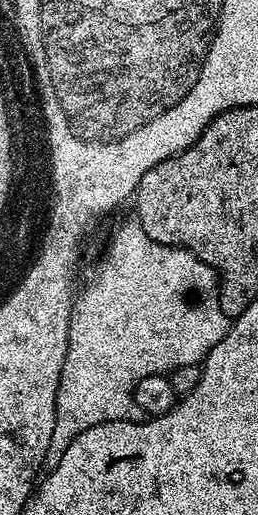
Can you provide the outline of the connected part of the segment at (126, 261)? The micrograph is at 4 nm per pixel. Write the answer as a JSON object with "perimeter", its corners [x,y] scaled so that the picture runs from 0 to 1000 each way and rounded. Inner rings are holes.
{"perimeter":[[[531,423],[488,427],[442,450],[442,460],[426,466],[426,476],[411,482],[411,491],[395,497],[395,507],[380,513],[380,530],[364,536],[364,546],[337,555],[298,577],[283,608],[271,616],[271,662],[264,664],[264,687],[248,695],[248,718],[233,718],[233,750],[217,757],[217,808],[202,827],[198,858],[178,876],[171,895],[182,911],[202,911],[233,897],[248,874],[326,835],[357,835],[357,827],[388,827],[403,819],[450,819],[453,816],[516,816],[539,798],[519,779],[519,753],[550,734],[574,734],[578,728],[655,726],[674,717],[705,711],[744,711],[748,707],[779,709],[798,689],[829,678],[837,664],[853,664],[876,652],[876,645],[899,627],[895,616],[868,610],[860,588],[845,577],[845,542],[841,528],[791,511],[752,489],[733,489],[725,482],[698,482],[686,474],[624,474],[574,454],[543,439]]]}

